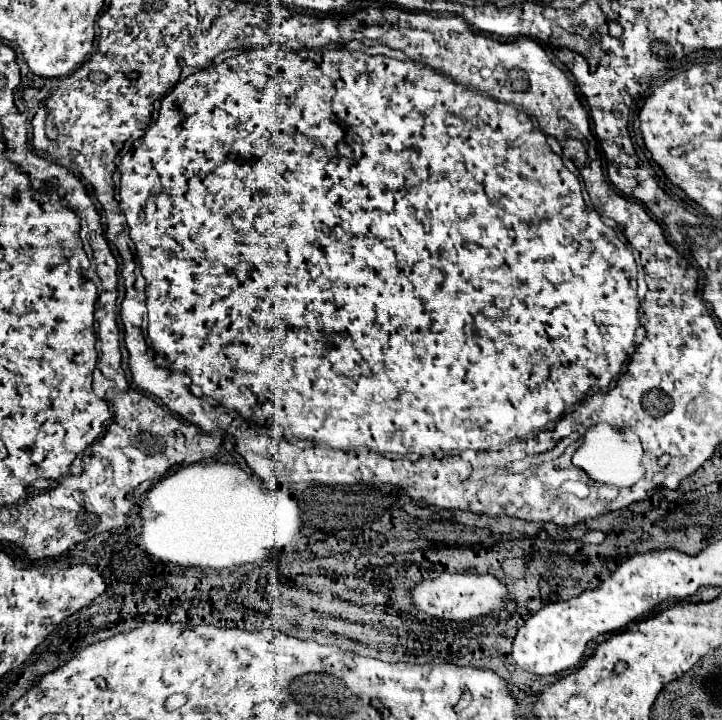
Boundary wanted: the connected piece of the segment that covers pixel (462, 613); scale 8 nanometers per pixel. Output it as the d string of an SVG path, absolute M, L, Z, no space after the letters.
M443 572L437 580L425 580L425 584L417 584L417 588L413 588L411 592L413 602L427 614L431 616L439 616L439 618L449 618L449 620L469 620L469 618L477 618L477 616L485 616L489 614L493 608L501 608L507 602L507 586L493 578L493 576L475 576L475 574L449 574Z

